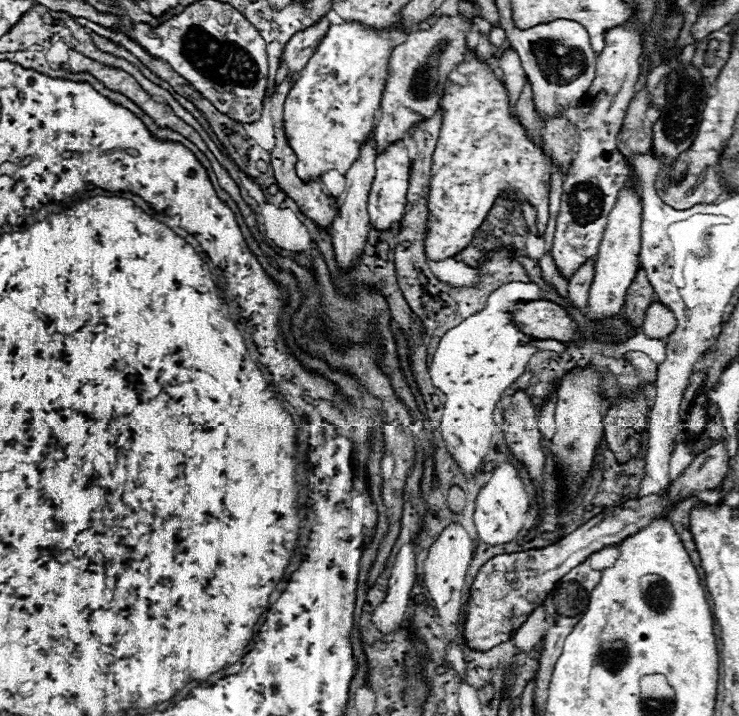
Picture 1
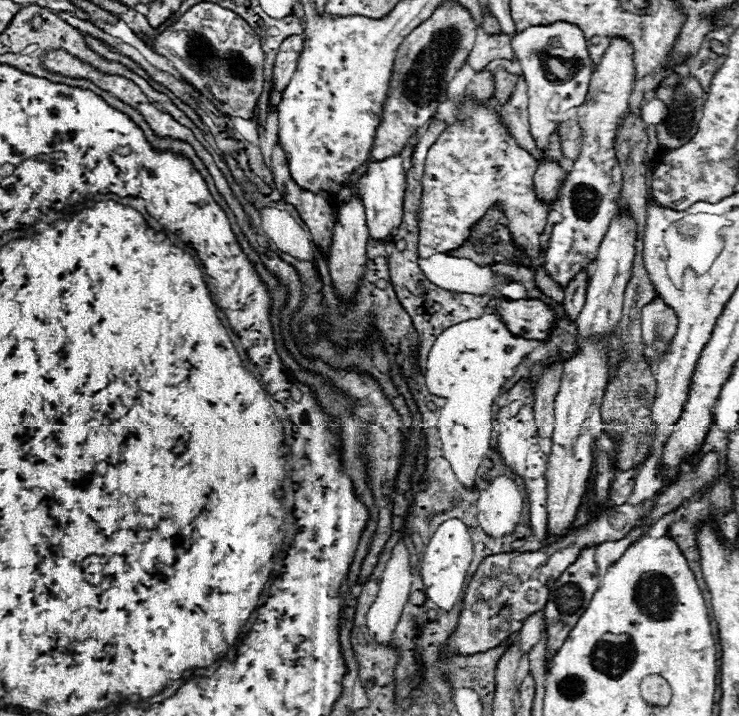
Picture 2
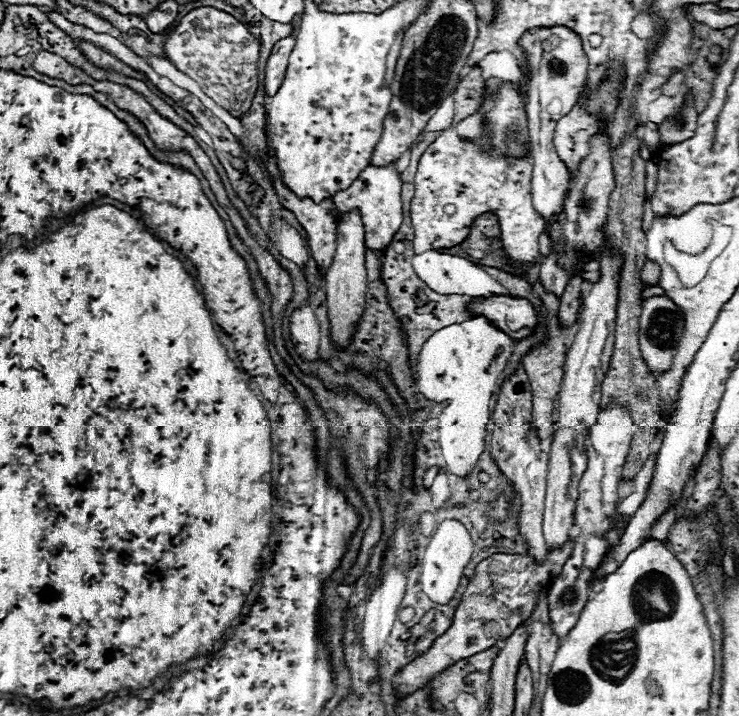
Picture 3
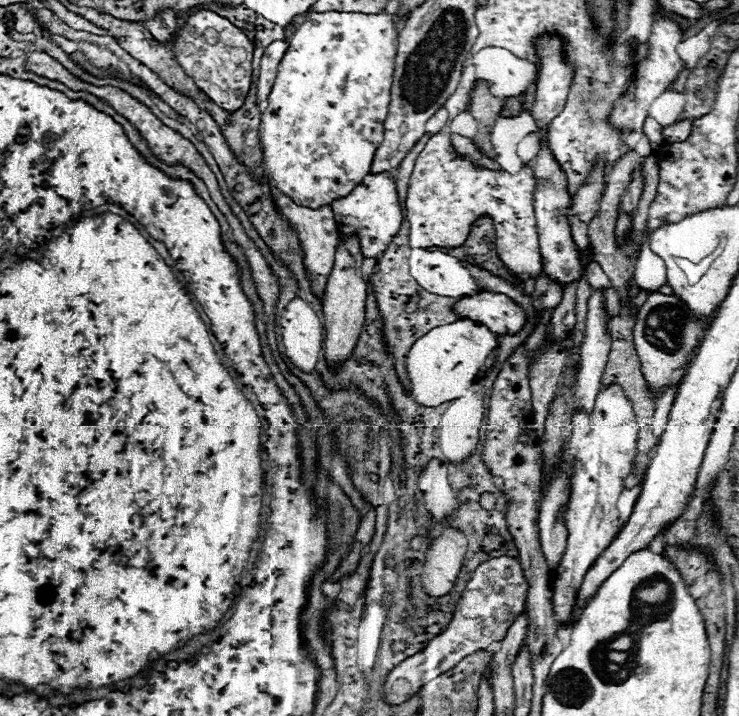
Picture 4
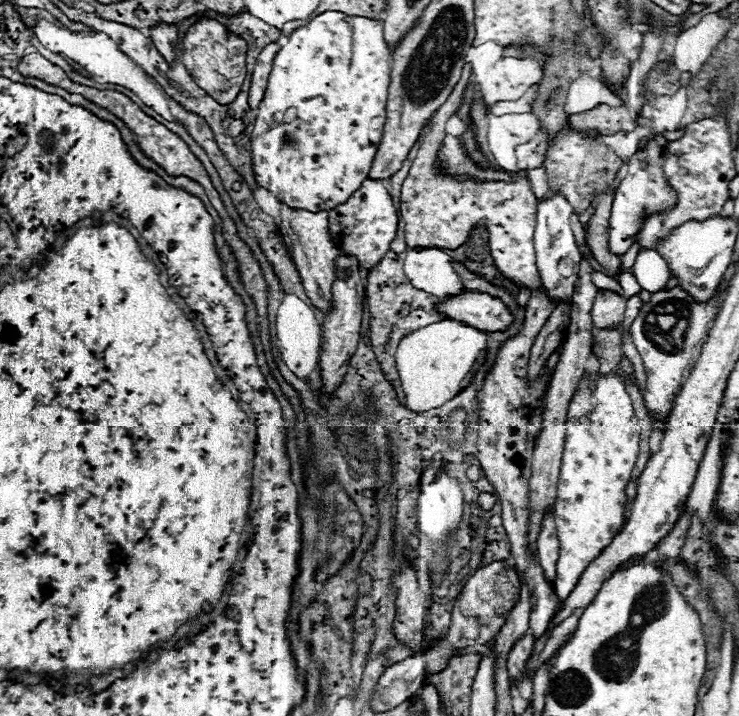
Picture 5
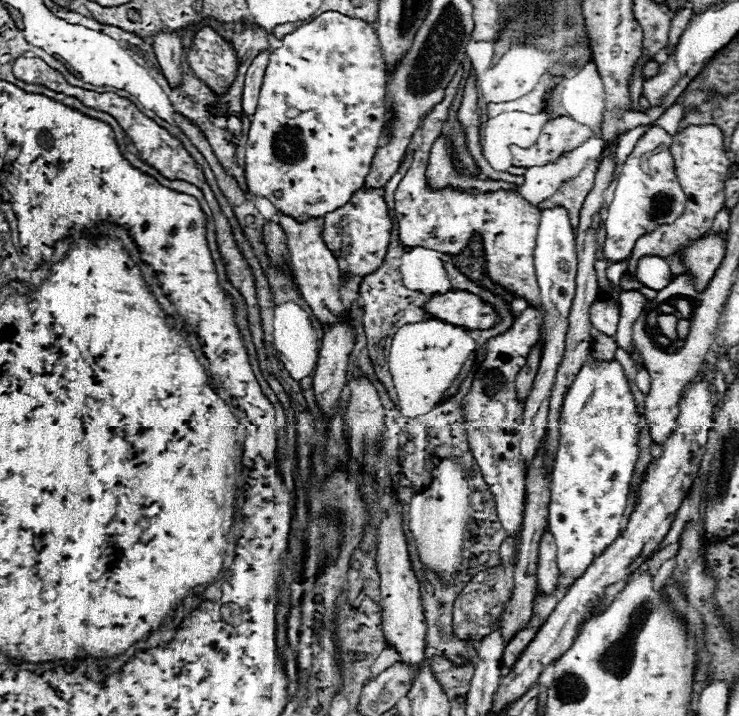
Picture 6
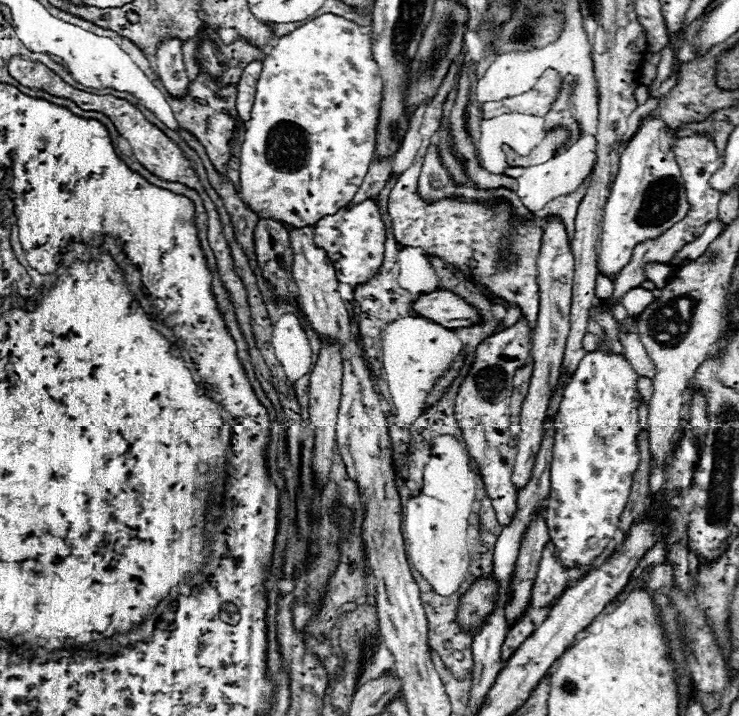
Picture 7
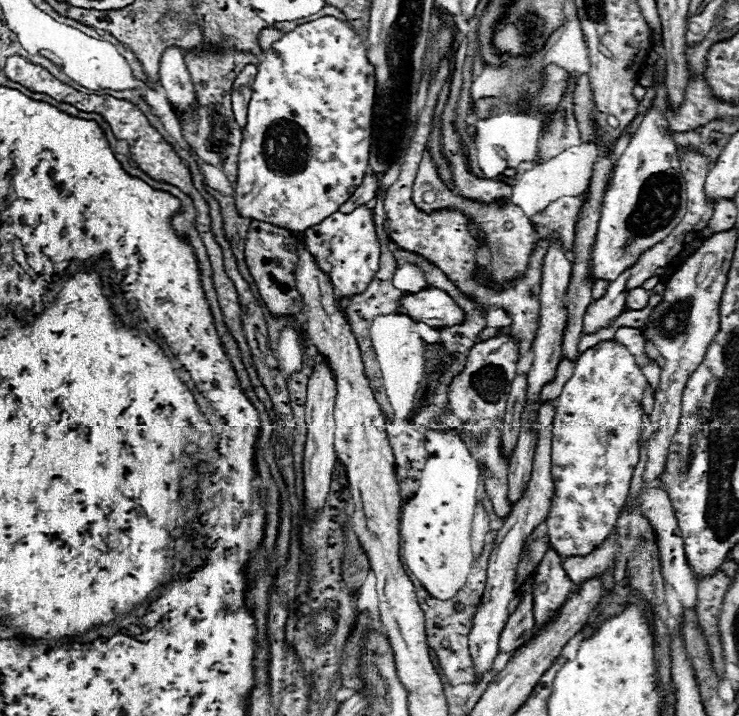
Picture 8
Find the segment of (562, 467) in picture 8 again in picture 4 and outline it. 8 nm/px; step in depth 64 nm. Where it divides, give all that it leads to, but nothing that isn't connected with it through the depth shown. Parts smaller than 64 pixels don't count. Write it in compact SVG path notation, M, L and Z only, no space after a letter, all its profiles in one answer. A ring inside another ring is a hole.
M608 386L606 390L600 390L594 412L590 416L572 416L572 436L568 452L576 462L572 470L572 496L568 512L564 516L568 528L568 544L552 580L552 606L558 628L570 626L570 620L574 618L576 596L586 572L596 562L596 558L612 544L614 536L622 528L622 524L618 522L620 514L616 508L616 500L624 490L624 478L628 476L634 460L638 428L640 426L636 424L632 406L624 398L620 386Z

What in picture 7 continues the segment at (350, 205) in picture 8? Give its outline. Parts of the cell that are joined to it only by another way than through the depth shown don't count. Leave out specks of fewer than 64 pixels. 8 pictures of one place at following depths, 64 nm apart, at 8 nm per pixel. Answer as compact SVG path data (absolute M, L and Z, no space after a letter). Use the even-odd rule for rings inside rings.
M388 156L384 160L372 160L370 170L368 170L362 186L358 188L358 194L354 196L352 204L362 202L362 198L376 198L380 194L380 190L386 186L386 182L390 178L392 162L394 162L394 156Z

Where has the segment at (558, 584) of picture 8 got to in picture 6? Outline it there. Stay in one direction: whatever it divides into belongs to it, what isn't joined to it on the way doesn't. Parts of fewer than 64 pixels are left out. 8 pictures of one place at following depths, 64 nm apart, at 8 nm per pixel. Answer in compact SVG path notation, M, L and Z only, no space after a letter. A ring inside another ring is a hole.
M550 530L544 532L540 546L538 546L538 588L546 594L556 590L558 582L558 566L556 566L556 544Z

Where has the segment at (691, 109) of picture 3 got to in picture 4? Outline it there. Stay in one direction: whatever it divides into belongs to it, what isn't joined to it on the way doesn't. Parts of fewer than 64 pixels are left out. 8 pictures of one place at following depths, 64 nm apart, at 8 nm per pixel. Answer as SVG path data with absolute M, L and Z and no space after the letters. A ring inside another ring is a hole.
M680 120L680 122L672 124L672 126L664 126L662 128L662 138L668 144L670 142L682 142L682 140L686 140L690 136L690 132L692 132L692 120Z

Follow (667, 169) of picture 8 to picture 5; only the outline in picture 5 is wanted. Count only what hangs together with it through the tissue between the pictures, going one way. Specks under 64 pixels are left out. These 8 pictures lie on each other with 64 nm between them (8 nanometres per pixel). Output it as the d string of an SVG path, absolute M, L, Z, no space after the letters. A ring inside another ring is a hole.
M658 134L656 140L648 142L648 148L642 152L636 152L634 156L628 158L626 162L626 176L620 182L618 190L616 190L616 198L612 204L612 216L610 216L610 252L614 254L626 254L626 250L632 246L636 234L642 228L640 216L646 214L650 216L652 212L658 210L668 210L674 206L676 202L676 194L674 190L668 188L664 174L662 174L662 162L666 160L666 146L668 140L664 138L664 134Z

